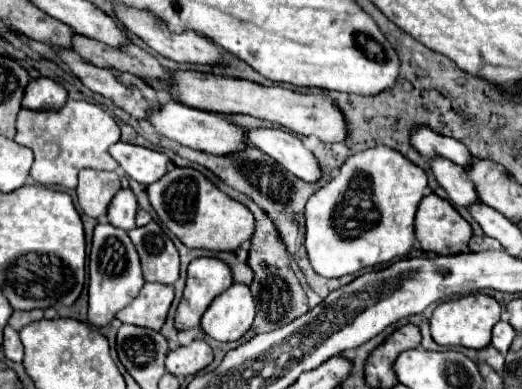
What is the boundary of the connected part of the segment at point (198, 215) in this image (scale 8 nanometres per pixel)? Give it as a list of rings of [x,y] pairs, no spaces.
[[[174,168],[166,172],[164,178],[148,186],[148,198],[158,218],[188,248],[232,252],[242,242],[250,240],[254,232],[252,212],[244,204],[220,192],[208,178],[192,168]]]

